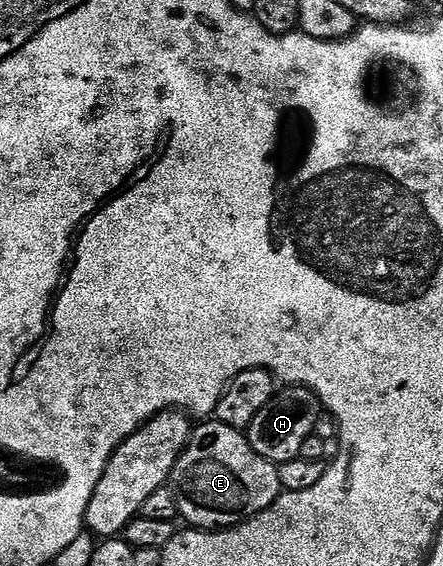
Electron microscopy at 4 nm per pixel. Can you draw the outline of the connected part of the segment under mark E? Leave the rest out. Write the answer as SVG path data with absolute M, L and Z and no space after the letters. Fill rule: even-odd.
M201 422L189 433L189 441L175 462L168 487L173 489L177 515L197 530L232 528L267 510L282 494L277 465L255 454L248 435L240 428Z

